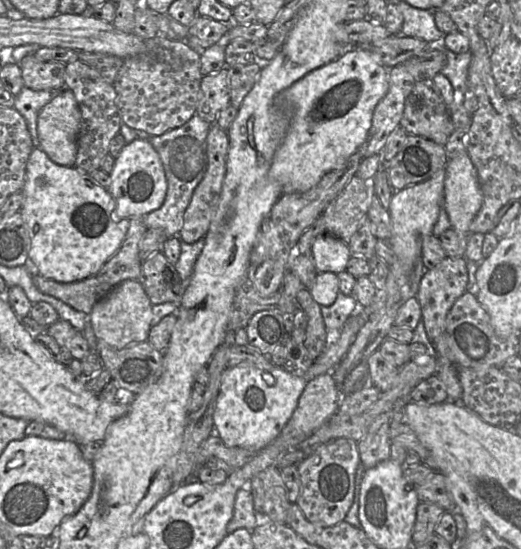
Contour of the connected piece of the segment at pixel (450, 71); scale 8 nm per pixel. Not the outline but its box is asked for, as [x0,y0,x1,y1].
[429,38,471,95]

